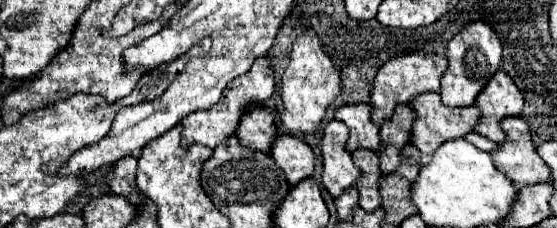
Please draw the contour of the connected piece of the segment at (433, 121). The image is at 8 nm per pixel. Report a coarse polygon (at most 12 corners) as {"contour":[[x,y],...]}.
{"contour":[[438,92],[408,104],[416,116],[410,144],[428,164],[444,140],[472,132],[476,106],[448,108]]}

